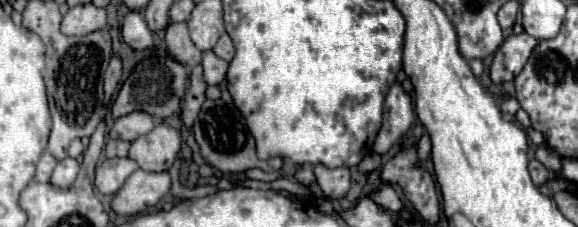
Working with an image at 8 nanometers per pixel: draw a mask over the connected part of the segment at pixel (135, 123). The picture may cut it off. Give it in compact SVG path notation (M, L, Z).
M131 112L129 116L121 116L109 130L109 136L115 140L127 140L133 142L139 136L153 130L153 118L145 112Z

